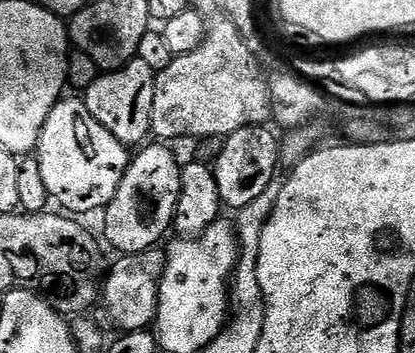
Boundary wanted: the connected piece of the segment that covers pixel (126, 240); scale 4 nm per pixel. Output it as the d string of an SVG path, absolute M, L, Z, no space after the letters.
M152 142L152 147L144 146L139 156L130 160L127 172L123 174L121 185L113 197L113 201L105 208L103 231L107 239L116 247L119 255L136 255L142 251L158 248L159 243L175 226L179 194L181 193L181 173L183 172L180 160L175 160L175 155L170 151L170 146L162 142Z

